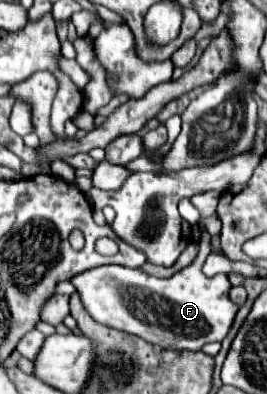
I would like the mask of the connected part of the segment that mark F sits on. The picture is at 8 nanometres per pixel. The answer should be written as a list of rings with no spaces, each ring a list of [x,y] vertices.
[[[191,264],[171,278],[157,278],[139,268],[97,266],[71,278],[83,306],[101,324],[135,334],[151,344],[177,350],[201,350],[203,344],[223,342],[239,304],[229,298],[231,282],[227,274],[207,278],[199,264]]]

